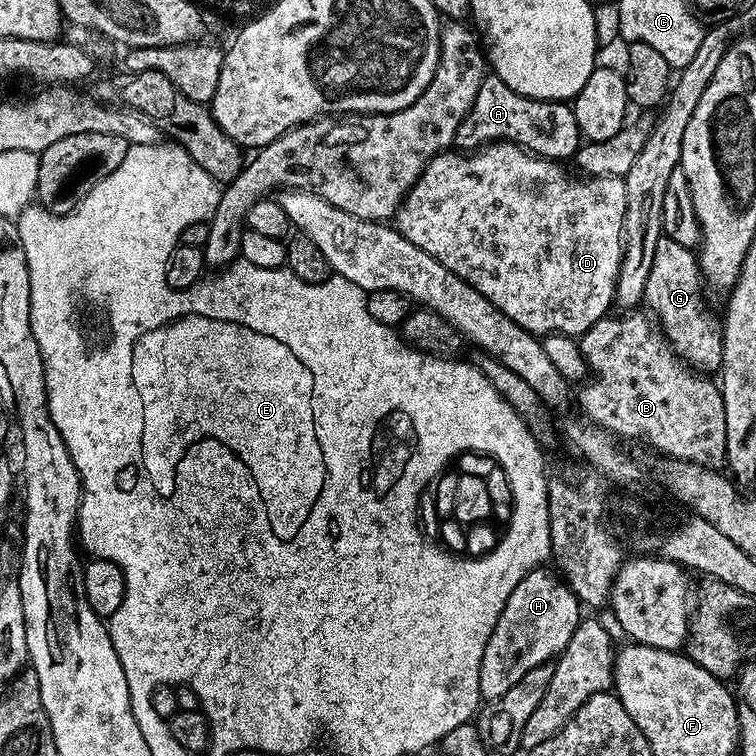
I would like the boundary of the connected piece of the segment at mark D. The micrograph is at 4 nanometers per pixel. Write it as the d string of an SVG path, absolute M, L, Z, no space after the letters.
M507 140L483 145L467 154L460 150L441 152L427 164L416 185L408 191L408 195L405 196L395 214L394 227L410 242L414 242L414 246L426 250L430 258L442 262L446 270L450 270L458 278L465 280L471 288L481 292L490 302L494 302L494 306L498 306L498 310L502 310L506 318L510 318L515 324L531 332L533 336L543 338L559 334L579 338L586 330L590 330L590 326L594 326L594 322L603 320L609 315L616 299L616 279L624 253L622 237L626 218L626 186L619 176L581 178L579 175L571 176L564 167L563 163L546 160L543 156L535 155L518 144L508 143Z

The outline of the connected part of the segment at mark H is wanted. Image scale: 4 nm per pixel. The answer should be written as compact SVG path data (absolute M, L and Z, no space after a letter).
M541 566L535 568L533 572L527 572L522 578L522 582L518 582L518 586L514 586L510 598L506 598L506 606L486 642L486 650L482 654L480 694L485 701L497 700L530 670L534 670L539 664L559 656L563 652L566 642L570 642L574 630L580 625L582 619L581 602L576 599L575 594L555 571L547 572L546 569L547 567Z

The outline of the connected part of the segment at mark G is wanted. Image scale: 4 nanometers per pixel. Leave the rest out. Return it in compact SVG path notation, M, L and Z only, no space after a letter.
M661 236L654 250L654 266L650 266L650 278L646 278L643 303L652 307L651 315L672 344L673 352L687 360L693 368L705 374L716 374L722 363L724 337L721 325L712 321L712 312L704 301L704 288L706 281L700 270L697 253L674 242L674 238Z

